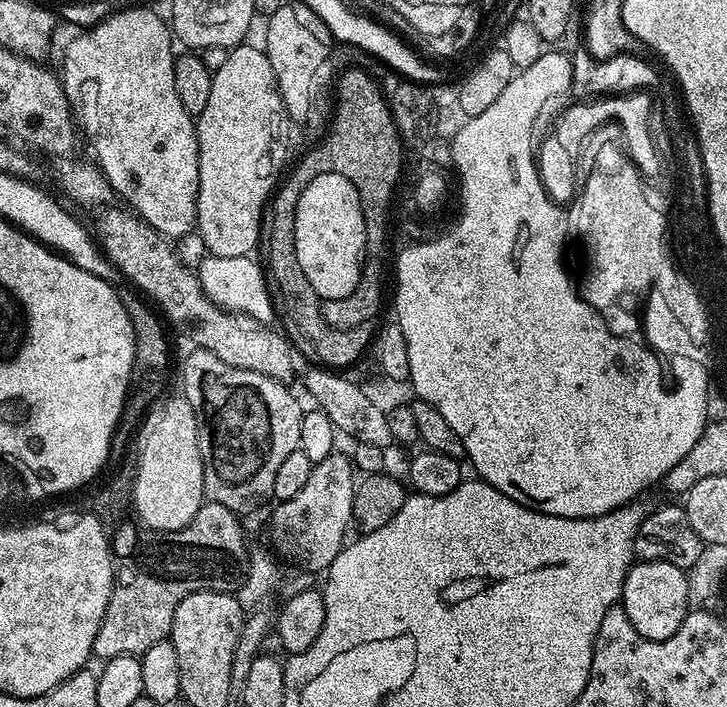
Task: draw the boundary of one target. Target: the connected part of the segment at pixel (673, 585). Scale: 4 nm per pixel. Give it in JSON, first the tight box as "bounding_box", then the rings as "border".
{"bounding_box":[622,560,690,640],"border":[[[653,560],[633,563],[624,579],[622,607],[634,630],[638,630],[638,634],[642,634],[648,640],[670,638],[680,629],[690,611],[688,587],[690,581],[681,565]]]}

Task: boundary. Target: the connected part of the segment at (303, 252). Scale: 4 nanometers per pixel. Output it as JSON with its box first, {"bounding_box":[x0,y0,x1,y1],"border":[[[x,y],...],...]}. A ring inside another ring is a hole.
{"bounding_box":[294,174,365,300],"border":[[[318,174],[314,182],[302,190],[294,209],[294,246],[298,250],[298,266],[306,274],[306,282],[324,300],[341,300],[352,294],[359,284],[361,265],[365,259],[364,226],[360,195],[342,174]]]}

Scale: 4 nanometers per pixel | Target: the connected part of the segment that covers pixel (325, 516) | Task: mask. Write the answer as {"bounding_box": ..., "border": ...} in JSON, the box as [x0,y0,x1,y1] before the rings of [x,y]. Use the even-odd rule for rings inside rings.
{"bounding_box":[270,453,356,571],"border":[[[332,453],[313,465],[309,481],[292,499],[281,501],[270,520],[270,542],[284,558],[294,560],[310,570],[325,571],[343,548],[343,536],[352,524],[353,494],[356,476],[351,457]]]}

